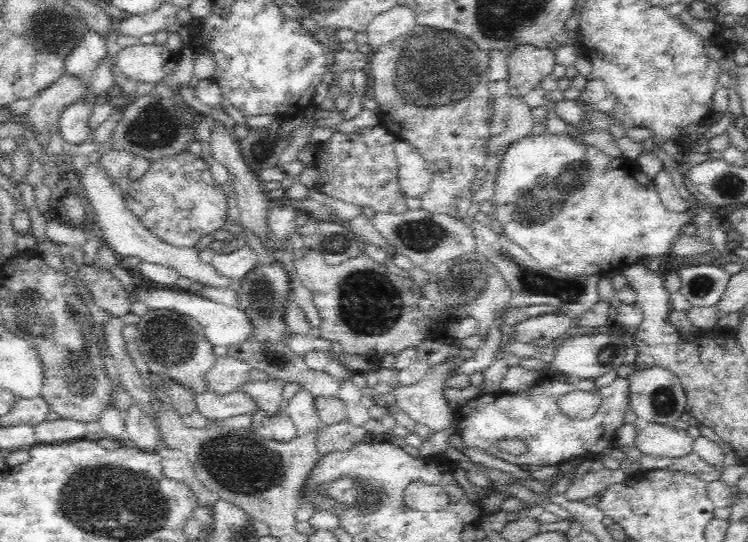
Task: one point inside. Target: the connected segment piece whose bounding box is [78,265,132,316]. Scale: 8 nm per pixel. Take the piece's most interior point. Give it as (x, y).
(107, 290)

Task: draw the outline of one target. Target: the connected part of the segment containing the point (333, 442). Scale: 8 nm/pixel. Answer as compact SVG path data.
M348 420L338 421L321 427L316 448L321 455L330 449L344 449L355 442L364 440L366 435L368 432L365 427L352 424Z

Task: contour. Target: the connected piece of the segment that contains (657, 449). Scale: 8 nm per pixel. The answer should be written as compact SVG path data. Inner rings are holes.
M642 424L636 436L636 446L642 453L670 458L682 458L693 451L694 438L687 430L660 424Z

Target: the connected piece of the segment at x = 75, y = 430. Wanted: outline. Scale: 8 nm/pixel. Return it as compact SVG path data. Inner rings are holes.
M56 418L43 420L34 425L37 442L54 442L82 438L88 436L86 423L74 418Z

